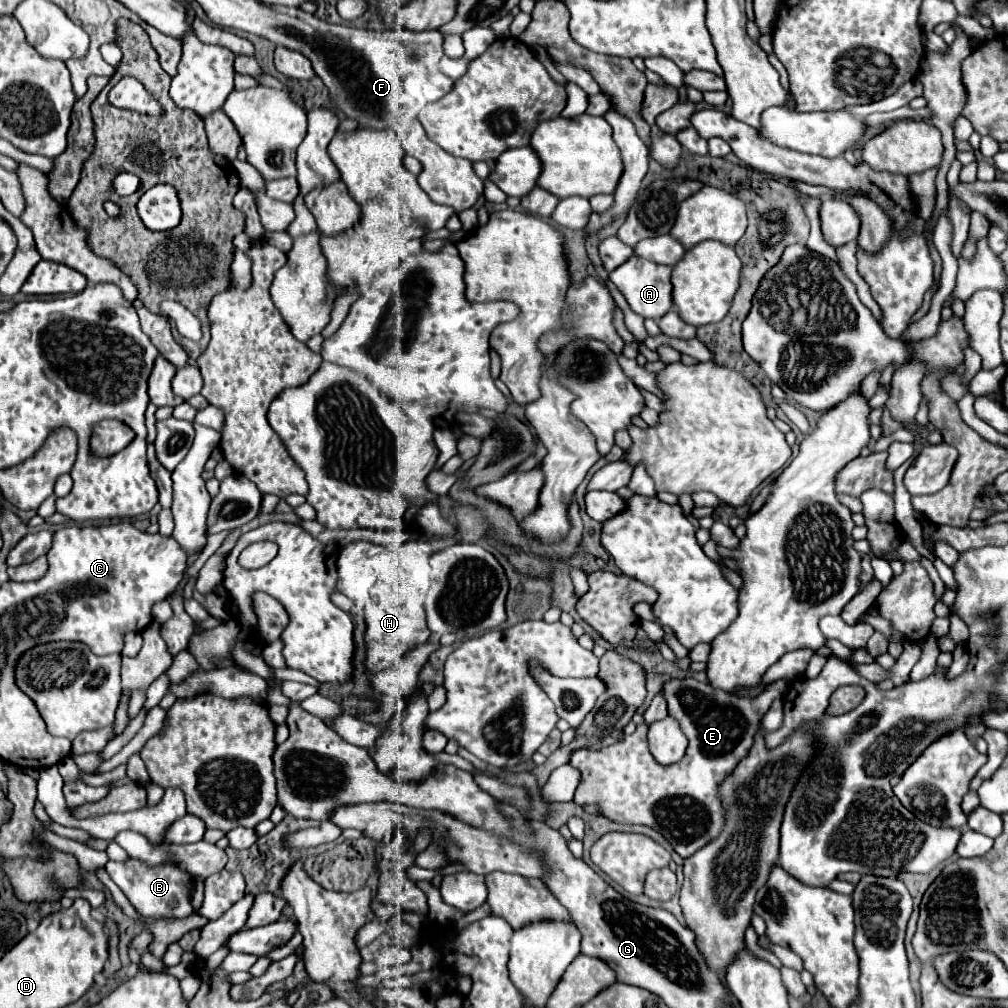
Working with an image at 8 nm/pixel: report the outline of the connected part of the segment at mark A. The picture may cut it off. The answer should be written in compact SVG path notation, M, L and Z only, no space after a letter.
M635 255L629 257L629 261L625 261L623 265L619 265L617 269L613 269L609 273L609 279L615 283L615 287L623 293L623 297L627 299L629 307L641 315L643 319L661 319L671 307L671 267L667 265L657 265L657 263L651 263L647 259L637 259Z

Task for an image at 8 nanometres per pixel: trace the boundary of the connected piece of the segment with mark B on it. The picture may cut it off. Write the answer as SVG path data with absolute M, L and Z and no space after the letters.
M129 857L127 861L107 861L105 869L133 903L133 907L145 917L187 917L195 913L189 899L193 879L189 879L181 867L173 867L173 863L165 863L165 867L145 867L145 863L139 859Z

